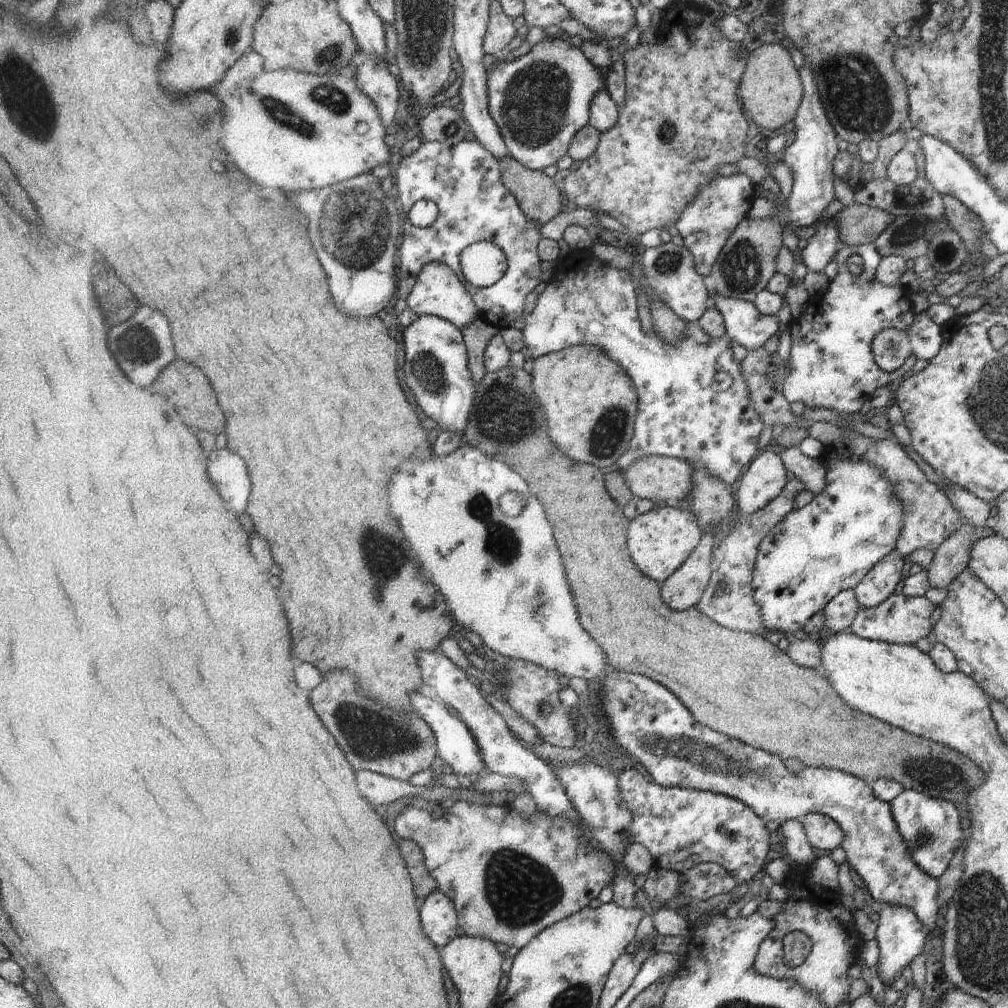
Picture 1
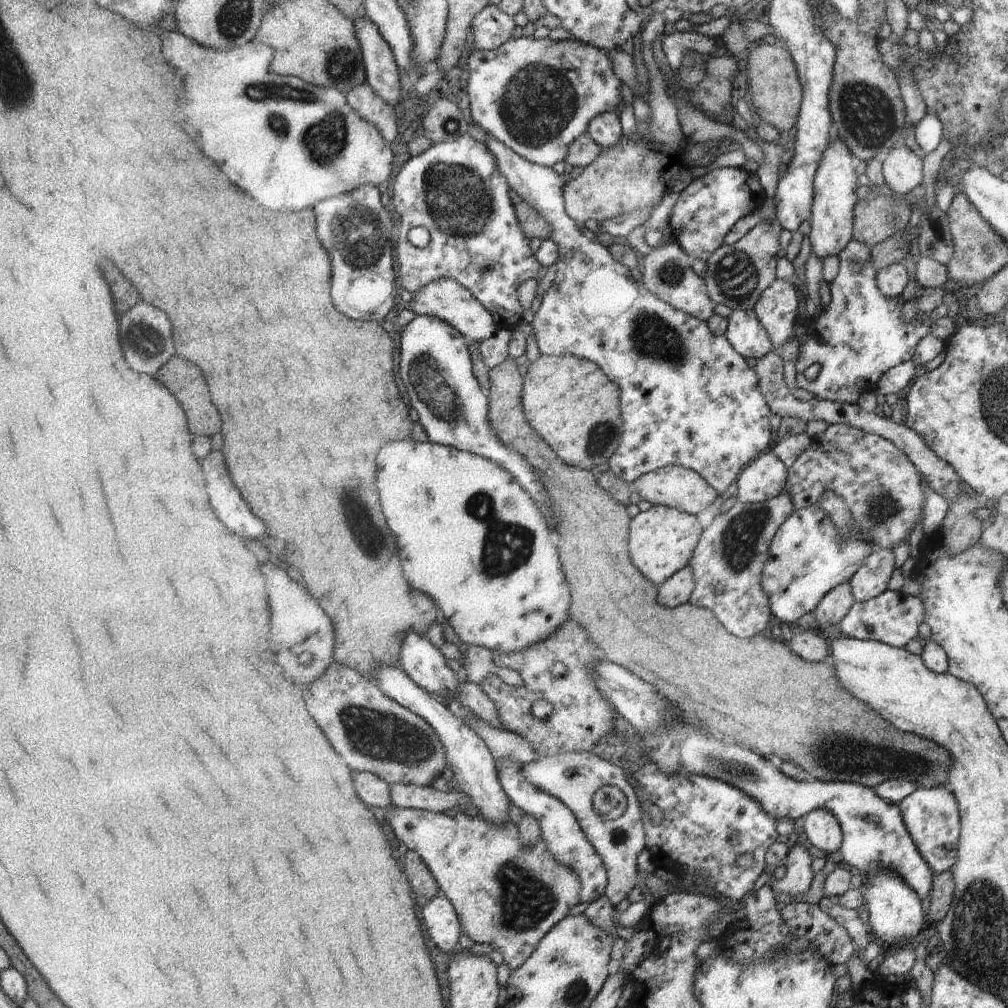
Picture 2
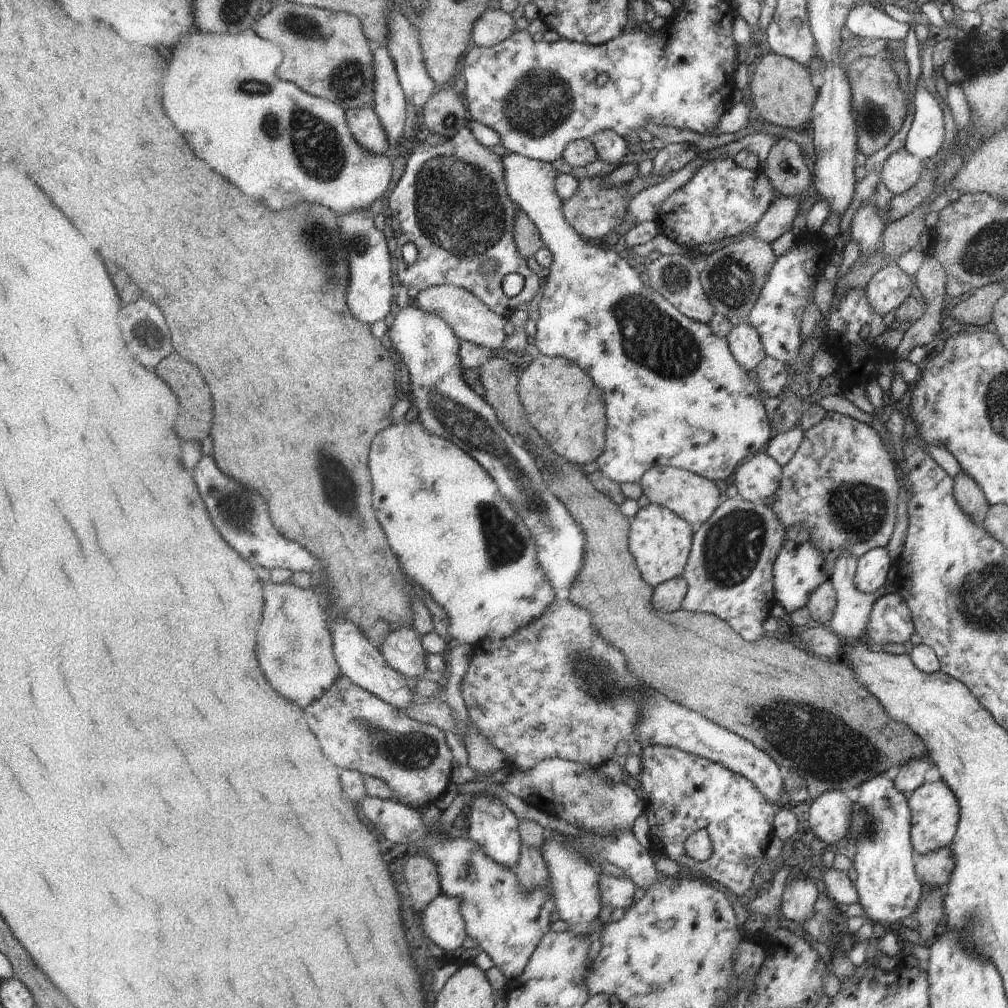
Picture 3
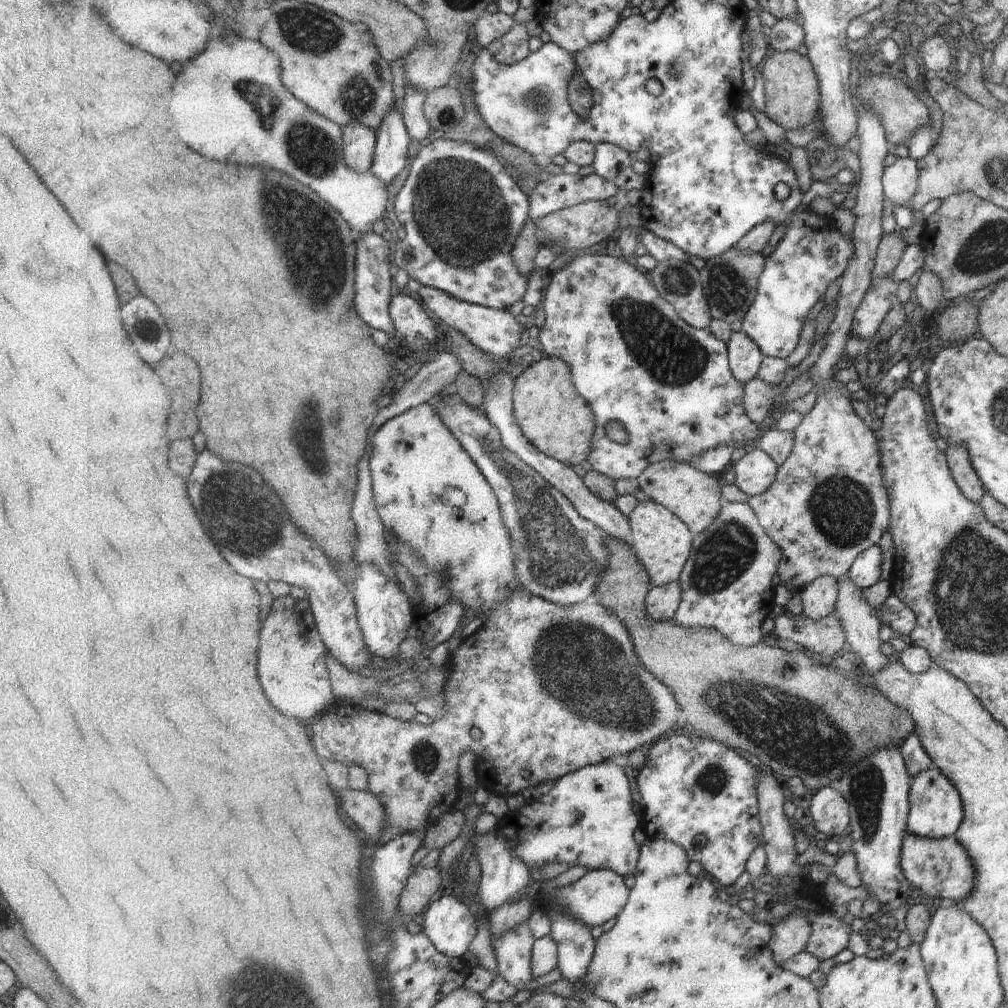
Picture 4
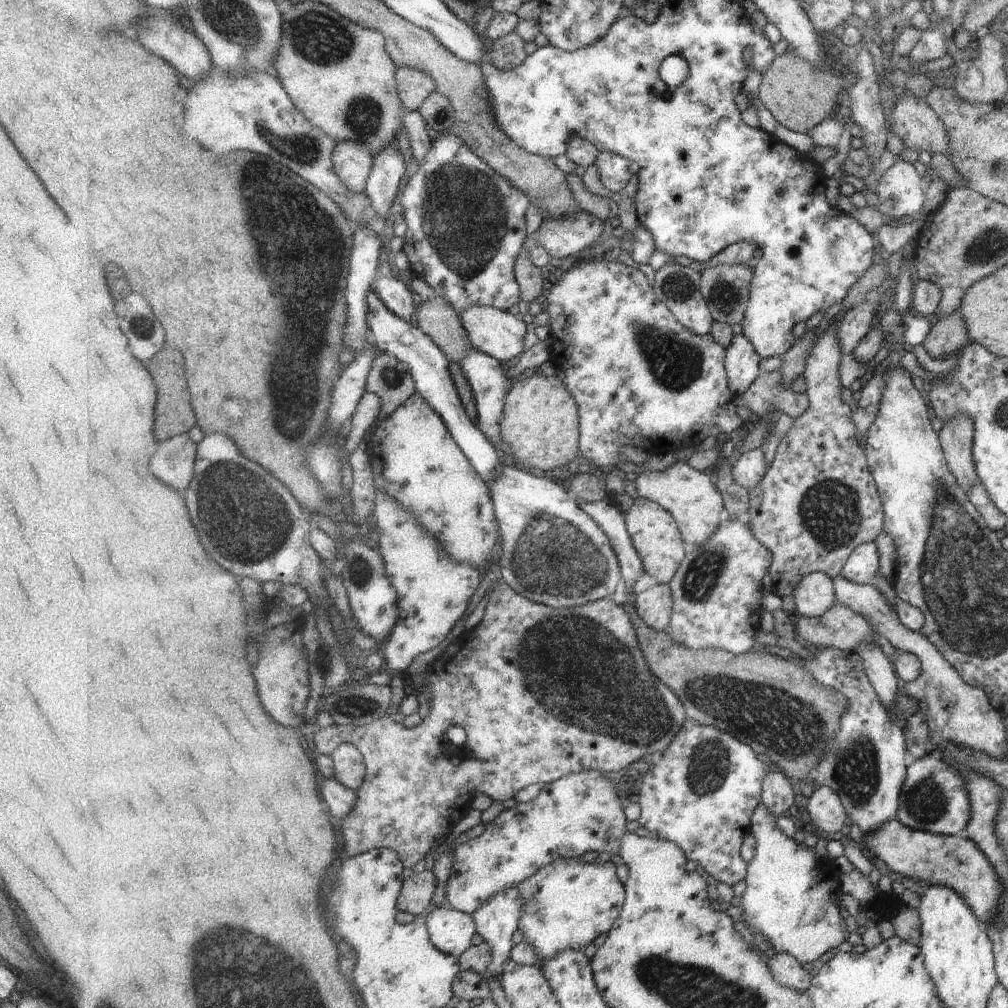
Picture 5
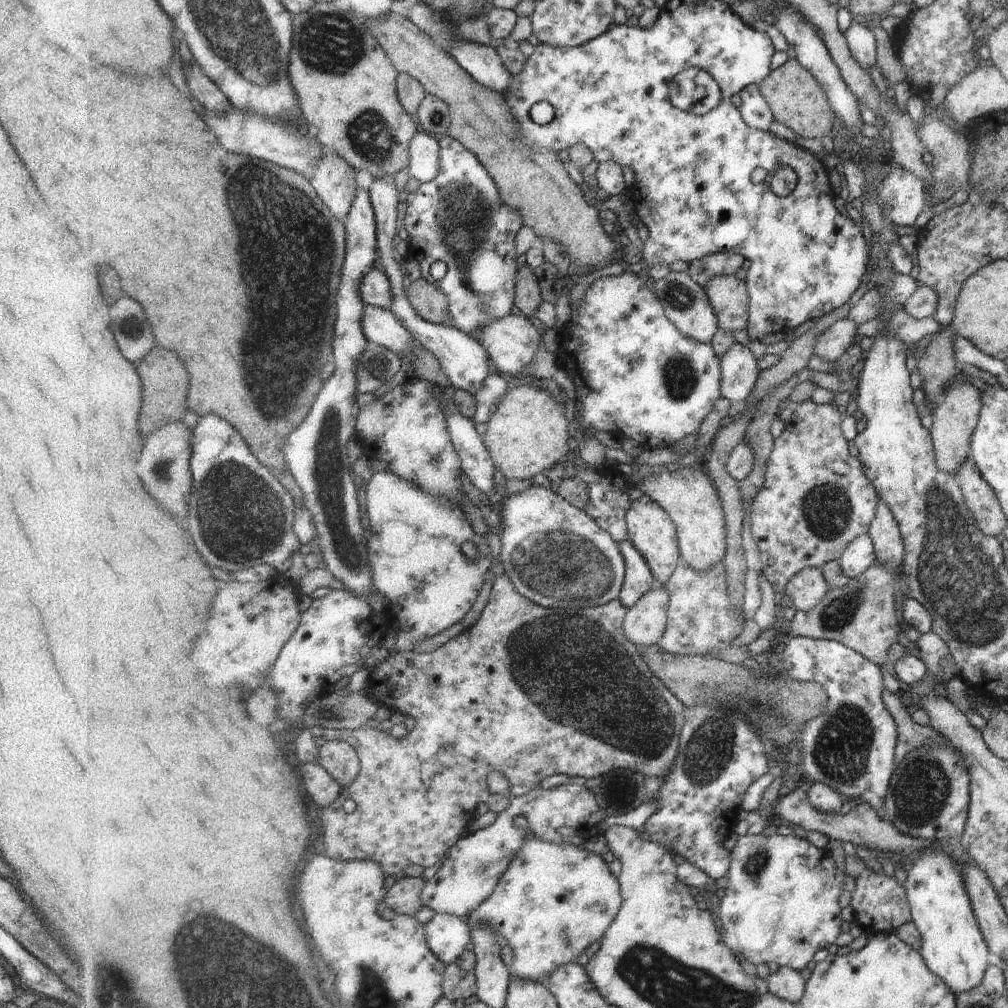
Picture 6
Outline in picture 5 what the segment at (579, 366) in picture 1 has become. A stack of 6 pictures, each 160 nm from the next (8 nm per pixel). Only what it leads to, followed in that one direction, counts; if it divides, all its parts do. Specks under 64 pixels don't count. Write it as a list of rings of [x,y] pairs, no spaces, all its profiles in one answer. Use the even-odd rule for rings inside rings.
[[[528,372],[512,386],[504,409],[502,437],[511,445],[515,460],[525,468],[533,466],[548,475],[554,468],[573,467],[580,460],[581,410],[563,380]]]

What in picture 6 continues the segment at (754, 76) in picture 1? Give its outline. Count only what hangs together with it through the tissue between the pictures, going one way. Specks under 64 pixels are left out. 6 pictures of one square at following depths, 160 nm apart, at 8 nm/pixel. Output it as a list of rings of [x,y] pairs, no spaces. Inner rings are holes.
[[[794,56],[781,68],[771,71],[768,79],[760,85],[760,92],[772,109],[775,120],[791,129],[798,137],[825,138],[834,132],[833,126],[835,126],[837,115],[827,100],[825,89]]]

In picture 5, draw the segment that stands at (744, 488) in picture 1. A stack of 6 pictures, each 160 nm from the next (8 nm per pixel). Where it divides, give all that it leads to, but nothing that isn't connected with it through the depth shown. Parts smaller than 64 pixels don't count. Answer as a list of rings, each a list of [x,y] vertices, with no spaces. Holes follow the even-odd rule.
[[[755,449],[741,454],[732,473],[742,487],[747,490],[754,489],[768,474],[765,452]]]

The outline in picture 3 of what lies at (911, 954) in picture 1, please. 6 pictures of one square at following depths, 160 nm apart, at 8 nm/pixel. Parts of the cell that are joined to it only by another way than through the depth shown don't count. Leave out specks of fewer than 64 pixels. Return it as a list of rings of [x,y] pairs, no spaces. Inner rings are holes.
[[[889,773],[875,775],[859,788],[857,804],[861,809],[870,812],[874,820],[873,828],[864,837],[855,840],[856,855],[853,866],[858,874],[856,889],[859,902],[863,905],[867,916],[886,927],[895,922],[910,922],[919,902],[919,888],[913,874],[911,862],[911,845],[909,844],[910,816],[905,802],[905,793],[898,791]]]

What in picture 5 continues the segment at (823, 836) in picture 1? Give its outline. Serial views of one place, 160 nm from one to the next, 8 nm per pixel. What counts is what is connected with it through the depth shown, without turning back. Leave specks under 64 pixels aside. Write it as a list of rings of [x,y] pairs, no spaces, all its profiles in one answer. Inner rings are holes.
[[[818,786],[806,806],[811,821],[821,830],[832,834],[843,828],[846,820],[850,820],[839,795],[828,786]]]

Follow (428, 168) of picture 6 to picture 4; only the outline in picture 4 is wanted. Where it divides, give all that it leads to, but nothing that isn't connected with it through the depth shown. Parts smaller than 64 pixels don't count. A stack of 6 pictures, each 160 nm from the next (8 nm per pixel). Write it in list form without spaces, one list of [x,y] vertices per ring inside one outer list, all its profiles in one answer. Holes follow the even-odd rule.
[[[405,85],[402,113],[412,140],[417,142],[425,140],[432,128],[424,113],[427,97],[428,93],[424,90],[417,90],[413,85]]]

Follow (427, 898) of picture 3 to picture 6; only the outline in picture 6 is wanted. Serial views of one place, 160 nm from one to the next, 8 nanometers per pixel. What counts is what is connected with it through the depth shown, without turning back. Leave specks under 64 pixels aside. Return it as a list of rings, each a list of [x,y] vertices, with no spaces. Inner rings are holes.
[[[403,877],[391,886],[384,902],[395,914],[416,916],[423,910],[421,892],[425,884],[422,877]]]

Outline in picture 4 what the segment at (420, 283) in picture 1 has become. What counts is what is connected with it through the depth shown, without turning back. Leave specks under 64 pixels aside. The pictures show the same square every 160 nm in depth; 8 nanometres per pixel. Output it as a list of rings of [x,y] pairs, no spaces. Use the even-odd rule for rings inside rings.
[[[425,285],[421,286],[418,294],[429,310],[442,320],[443,325],[462,332],[474,345],[484,350],[492,358],[503,358],[517,348],[524,327],[523,324],[517,322],[517,318],[511,312],[470,303],[444,290]]]

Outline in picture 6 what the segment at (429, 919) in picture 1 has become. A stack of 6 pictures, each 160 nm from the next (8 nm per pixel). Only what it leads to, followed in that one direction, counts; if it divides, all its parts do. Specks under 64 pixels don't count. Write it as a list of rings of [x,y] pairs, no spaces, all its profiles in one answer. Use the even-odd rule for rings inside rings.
[[[437,913],[425,930],[429,948],[446,965],[456,963],[472,940],[472,928],[467,921],[451,914]]]

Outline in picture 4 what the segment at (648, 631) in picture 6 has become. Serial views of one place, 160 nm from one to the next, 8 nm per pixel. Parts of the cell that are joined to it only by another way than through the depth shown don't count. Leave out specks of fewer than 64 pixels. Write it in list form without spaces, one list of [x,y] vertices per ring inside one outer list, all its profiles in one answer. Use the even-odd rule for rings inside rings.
[[[673,581],[660,587],[654,586],[648,592],[646,600],[648,613],[655,620],[673,620],[683,594],[684,590],[679,581]]]

